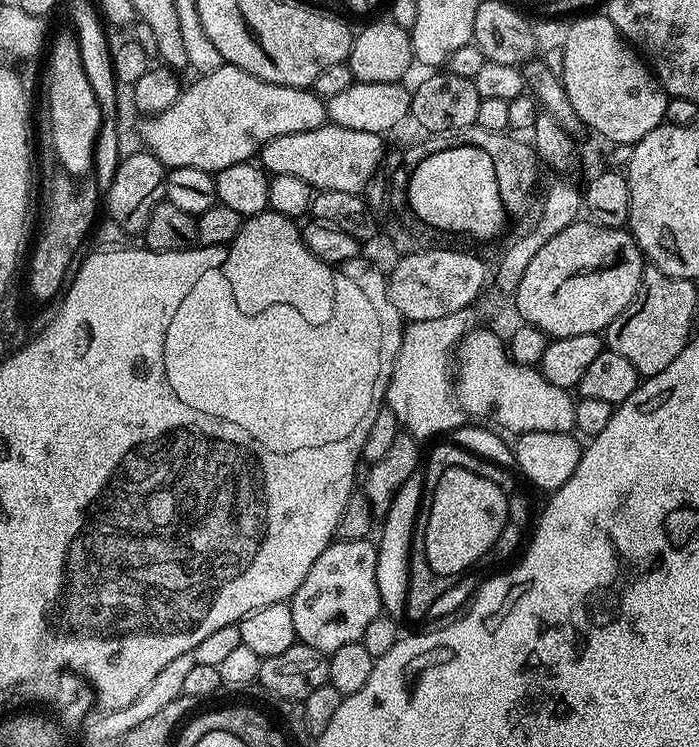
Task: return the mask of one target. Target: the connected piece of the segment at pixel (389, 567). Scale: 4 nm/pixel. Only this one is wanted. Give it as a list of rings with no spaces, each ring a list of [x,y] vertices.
[[[416,469],[409,478],[406,478],[402,489],[395,495],[390,510],[382,518],[382,532],[380,540],[377,539],[376,542],[375,578],[378,581],[381,607],[385,615],[396,619],[404,616],[405,603],[408,601],[410,547],[417,512],[422,501],[423,480],[424,473],[421,469]]]

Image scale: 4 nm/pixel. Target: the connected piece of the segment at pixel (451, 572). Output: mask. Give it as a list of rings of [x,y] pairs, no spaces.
[[[454,468],[446,470],[438,480],[434,489],[433,500],[429,504],[429,522],[425,528],[426,562],[435,574],[459,577],[459,572],[476,564],[484,555],[491,553],[496,546],[498,534],[502,534],[504,525],[509,523],[508,498],[490,482],[490,478],[482,478],[482,474],[471,473],[470,470]]]

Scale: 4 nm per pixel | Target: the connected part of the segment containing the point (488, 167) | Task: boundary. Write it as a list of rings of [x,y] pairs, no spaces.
[[[458,145],[453,149],[439,151],[430,155],[425,161],[418,164],[417,168],[409,174],[408,190],[407,190],[407,206],[412,207],[412,212],[424,224],[429,224],[432,228],[437,228],[440,232],[457,232],[460,236],[473,236],[476,240],[492,240],[504,228],[504,220],[506,221],[506,213],[502,202],[499,200],[498,180],[495,178],[494,165],[490,162],[489,155],[485,150],[475,148],[472,145]]]

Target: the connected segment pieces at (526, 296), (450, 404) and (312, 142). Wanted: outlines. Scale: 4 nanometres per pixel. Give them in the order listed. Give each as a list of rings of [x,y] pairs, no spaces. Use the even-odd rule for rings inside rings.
[[[577,218],[573,224],[566,226],[566,230],[558,230],[558,234],[554,234],[554,238],[550,238],[550,242],[546,242],[546,246],[542,246],[542,250],[538,250],[538,254],[534,254],[534,258],[530,258],[530,266],[526,266],[526,274],[522,274],[522,282],[518,282],[514,293],[516,312],[520,315],[519,319],[523,323],[542,330],[544,335],[549,338],[573,336],[574,334],[590,334],[591,332],[603,333],[607,329],[608,324],[614,322],[614,318],[618,318],[618,314],[622,314],[622,310],[626,310],[626,306],[636,297],[636,291],[640,289],[640,280],[644,276],[645,267],[646,257],[641,252],[638,242],[632,237],[632,233],[627,227],[607,228],[601,224],[594,224],[587,218]]]
[[[496,296],[481,298],[469,308],[454,310],[446,318],[426,318],[405,323],[402,346],[390,365],[388,389],[384,395],[386,406],[394,410],[401,429],[417,442],[443,432],[452,434],[466,424],[466,413],[456,398],[454,387],[454,357],[464,337],[475,332],[500,308]]]
[[[325,122],[321,128],[306,130],[298,134],[282,134],[282,138],[274,138],[266,142],[266,146],[258,153],[259,163],[265,172],[272,176],[282,174],[294,174],[294,178],[302,178],[314,190],[325,192],[326,190],[342,190],[343,192],[363,193],[368,179],[376,172],[380,159],[384,156],[385,137],[379,132],[367,132],[366,130],[346,130],[342,126],[331,122]]]

